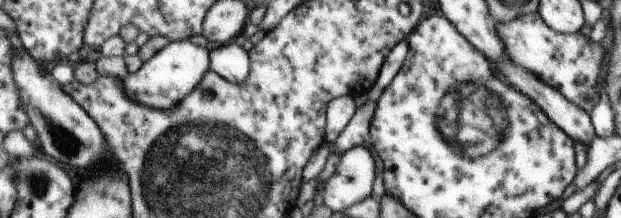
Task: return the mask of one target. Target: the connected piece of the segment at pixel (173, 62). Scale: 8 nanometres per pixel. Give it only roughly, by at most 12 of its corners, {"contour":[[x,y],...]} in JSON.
{"contour":[[170,41],[123,79],[127,95],[170,109],[208,70],[204,48]]}

